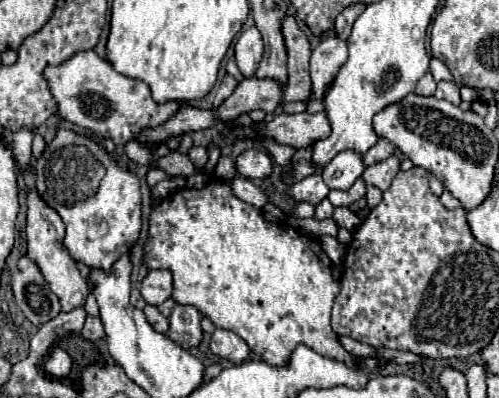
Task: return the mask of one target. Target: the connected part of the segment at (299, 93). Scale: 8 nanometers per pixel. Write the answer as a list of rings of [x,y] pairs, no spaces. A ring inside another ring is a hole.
[[[285,16],[281,22],[281,32],[285,38],[287,54],[289,54],[289,82],[285,88],[287,102],[307,102],[311,94],[311,78],[309,78],[309,56],[311,48],[305,32],[297,26],[295,16]]]

